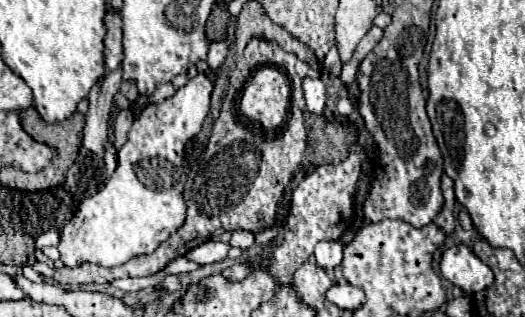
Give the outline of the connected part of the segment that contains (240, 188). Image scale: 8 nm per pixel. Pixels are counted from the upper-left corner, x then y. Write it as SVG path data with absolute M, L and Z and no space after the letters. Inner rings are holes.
M252 39L246 49L242 59L238 61L234 73L230 75L230 89L226 93L226 99L222 103L220 117L214 121L214 131L208 141L206 153L204 153L204 163L202 171L196 173L194 179L190 179L184 185L184 201L188 205L188 217L186 223L160 247L144 257L132 259L126 265L118 265L112 269L98 267L94 263L84 263L76 269L62 267L56 269L54 279L60 285L86 285L86 283L108 283L112 279L120 277L145 277L151 276L164 269L172 259L178 255L184 255L192 247L212 239L212 235L218 227L226 231L236 231L236 229L246 229L252 233L258 233L274 223L274 213L278 199L284 193L284 187L290 183L292 173L298 169L304 149L306 149L306 129L304 129L304 119L302 119L302 109L306 107L304 103L304 93L302 93L302 79L304 77L320 77L320 71L314 71L306 61L300 61L294 53L284 53L280 51L278 43L266 41L266 39ZM262 61L266 65L276 65L282 69L292 83L292 109L290 109L290 119L288 123L280 129L278 135L264 137L246 123L238 123L234 117L236 109L236 95L240 93L248 73L252 69L262 67ZM230 117L230 119L224 119Z

